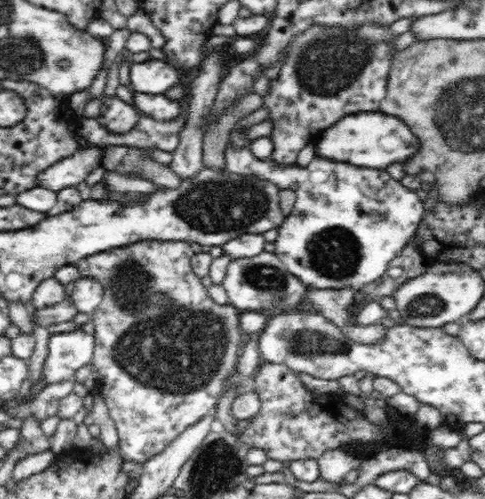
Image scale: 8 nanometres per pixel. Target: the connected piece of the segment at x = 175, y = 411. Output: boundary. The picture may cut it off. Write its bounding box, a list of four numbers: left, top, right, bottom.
[76,240,243,464]

